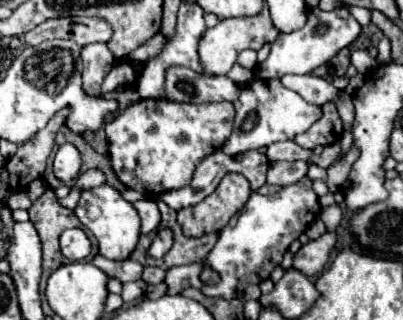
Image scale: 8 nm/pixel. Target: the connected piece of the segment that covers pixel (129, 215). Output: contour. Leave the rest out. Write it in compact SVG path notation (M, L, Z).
M102 184L98 188L84 190L74 212L80 218L80 222L96 236L98 252L102 256L110 260L126 260L136 248L138 238L140 238L140 216L136 208L130 202L126 202L116 188Z

